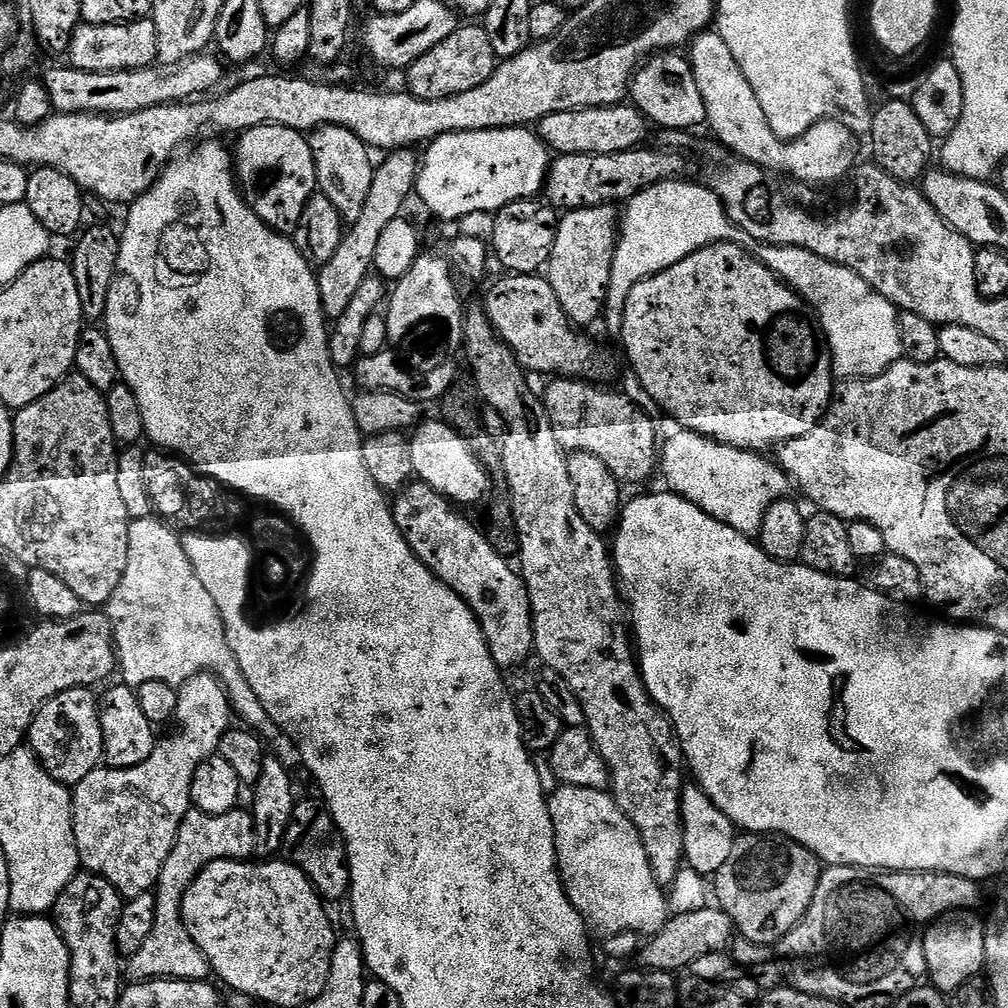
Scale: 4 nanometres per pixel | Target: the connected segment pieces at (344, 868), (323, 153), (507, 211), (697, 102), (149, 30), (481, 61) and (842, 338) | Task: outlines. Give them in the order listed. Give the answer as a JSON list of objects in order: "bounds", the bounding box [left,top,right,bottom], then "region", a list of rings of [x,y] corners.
[{"bounds":[282,799,352,902],"region":[[[301,799],[297,803],[290,818],[290,826],[284,835],[282,852],[285,857],[290,858],[291,863],[308,875],[313,888],[325,901],[340,902],[349,895],[352,875],[348,869],[348,850],[344,847],[344,839],[334,818],[328,813],[328,807],[319,799]]]},{"bounds":[308,124,374,221],"region":[[[321,124],[308,136],[308,145],[314,154],[318,191],[330,198],[330,202],[334,202],[334,210],[338,210],[338,214],[344,217],[345,221],[356,220],[362,212],[362,206],[366,206],[374,171],[374,160],[368,157],[368,145],[349,128],[333,124]]]},{"bounds":[490,199,558,274],"region":[[[539,199],[531,200],[515,200],[510,202],[505,208],[500,209],[491,217],[492,220],[492,244],[490,240],[490,248],[496,251],[496,260],[512,274],[536,274],[547,265],[550,258],[550,250],[554,246],[554,238],[556,237],[556,226],[558,223],[557,209],[553,208],[547,202],[541,202]]]},{"bounds":[630,50,708,130],"region":[[[672,50],[653,54],[641,63],[632,78],[630,100],[660,130],[693,130],[708,118],[706,102],[702,102],[702,90],[698,90],[691,63]]]},{"bounds":[66,18,158,72],"region":[[[151,18],[118,24],[85,24],[72,31],[66,53],[67,63],[78,70],[113,72],[150,68],[157,63],[158,30]]]},{"bounds":[407,22,497,100],"region":[[[476,22],[457,26],[450,38],[438,42],[434,50],[422,54],[418,62],[414,62],[407,70],[407,91],[417,100],[437,100],[450,98],[458,94],[466,94],[466,90],[474,90],[474,86],[482,86],[490,74],[494,74],[497,66],[494,46],[490,46],[490,38],[486,38],[486,30]]]},{"bounds":[758,245,903,381],"region":[[[763,245],[758,258],[812,309],[832,354],[833,373],[841,381],[877,376],[903,357],[898,338],[898,309],[850,269],[818,258],[801,248]]]}]

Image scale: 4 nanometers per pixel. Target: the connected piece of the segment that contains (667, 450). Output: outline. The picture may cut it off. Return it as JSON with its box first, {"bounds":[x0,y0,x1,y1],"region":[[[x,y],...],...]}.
{"bounds":[658,430,790,537],"region":[[[676,430],[676,433],[669,438],[668,441],[663,441],[662,447],[658,452],[658,472],[659,475],[664,475],[667,491],[671,492],[673,496],[680,496],[686,502],[690,502],[694,506],[698,506],[698,510],[702,510],[706,514],[710,514],[710,518],[714,518],[718,522],[722,522],[726,526],[730,526],[734,530],[738,530],[743,536],[755,537],[759,533],[762,526],[762,518],[766,516],[766,510],[779,500],[785,499],[789,495],[788,488],[790,489],[790,481],[788,475],[780,468],[779,463],[768,460],[763,460],[763,455],[755,452],[746,452],[742,448],[732,448],[729,444],[719,444],[717,440],[709,440],[707,436],[699,436],[696,432],[689,432],[687,430]]]}

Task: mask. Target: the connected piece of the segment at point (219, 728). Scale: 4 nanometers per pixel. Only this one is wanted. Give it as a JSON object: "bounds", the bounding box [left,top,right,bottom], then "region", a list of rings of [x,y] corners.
{"bounds":[72,674,234,900],"region":[[[201,674],[190,678],[179,685],[178,691],[180,697],[175,723],[180,724],[180,729],[165,740],[163,737],[150,758],[146,758],[146,762],[133,768],[95,768],[93,772],[86,774],[86,778],[82,778],[80,784],[75,785],[72,792],[72,825],[81,865],[96,876],[106,878],[106,882],[118,889],[124,900],[133,900],[138,898],[138,894],[146,894],[155,889],[162,874],[162,866],[166,866],[166,858],[170,858],[172,853],[178,830],[193,807],[194,770],[198,770],[202,762],[219,753],[220,739],[234,724],[228,692],[215,676]]]}

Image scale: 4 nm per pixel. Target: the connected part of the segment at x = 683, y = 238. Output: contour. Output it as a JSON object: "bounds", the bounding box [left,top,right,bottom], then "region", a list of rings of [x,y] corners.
{"bounds":[606,179,746,330],"region":[[[683,179],[664,180],[661,184],[650,186],[644,192],[640,192],[633,200],[627,201],[623,205],[622,215],[618,220],[618,235],[616,238],[616,249],[612,252],[612,269],[610,270],[610,280],[608,282],[608,303],[606,305],[606,320],[612,330],[619,329],[624,311],[624,303],[630,294],[630,290],[638,282],[682,262],[690,253],[704,248],[707,244],[719,244],[727,242],[729,244],[743,245],[746,237],[744,232],[734,226],[728,220],[728,215],[724,212],[724,205],[712,192],[711,188],[700,184],[683,184]]]}

